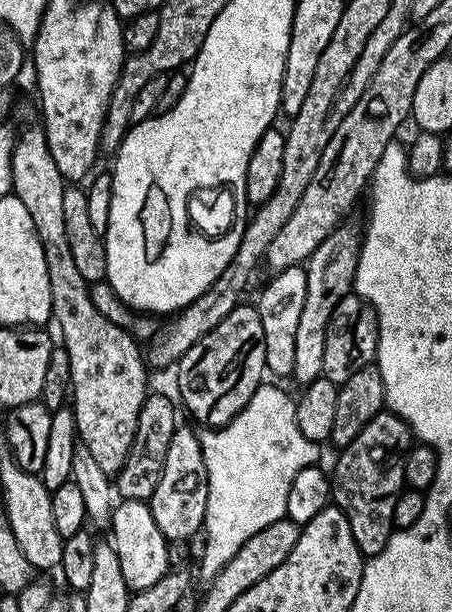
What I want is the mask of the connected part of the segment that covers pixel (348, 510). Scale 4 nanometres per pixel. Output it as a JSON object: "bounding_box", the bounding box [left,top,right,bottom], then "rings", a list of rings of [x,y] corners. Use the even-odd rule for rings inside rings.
{"bounding_box":[331,409,414,556],"rings":[[[382,409],[367,425],[363,425],[363,433],[351,441],[351,445],[340,448],[337,464],[331,470],[331,499],[341,512],[351,521],[351,533],[355,536],[355,545],[359,545],[362,556],[378,555],[387,545],[395,530],[395,501],[399,501],[405,486],[405,458],[409,448],[414,446],[413,430],[399,416],[388,409]]]}

